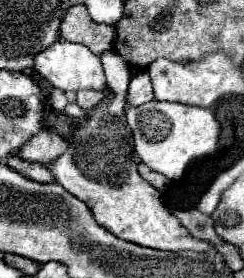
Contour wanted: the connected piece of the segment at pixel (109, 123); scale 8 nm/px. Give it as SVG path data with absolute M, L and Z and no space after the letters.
M112 50L104 52L100 58L104 64L106 82L114 92L108 104L88 110L86 116L80 120L66 116L62 112L54 112L52 108L44 110L44 124L48 128L54 126L50 130L68 140L66 152L48 166L52 176L60 186L64 186L64 190L68 190L76 198L80 198L86 206L90 206L96 222L112 230L122 240L170 252L210 250L212 246L208 242L188 234L188 230L178 222L178 218L174 218L170 210L164 206L160 192L138 174L134 162L134 144L132 144L134 138L124 112L130 70L128 64Z

